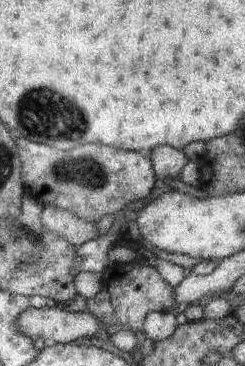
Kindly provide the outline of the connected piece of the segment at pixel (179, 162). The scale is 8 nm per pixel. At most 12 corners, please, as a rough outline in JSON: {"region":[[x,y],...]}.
{"region":[[160,145],[150,156],[156,169],[156,187],[137,205],[154,202],[173,190],[189,163],[183,150]]}

